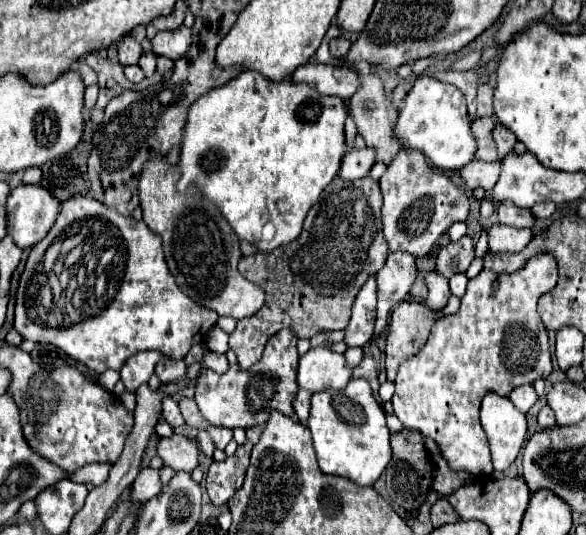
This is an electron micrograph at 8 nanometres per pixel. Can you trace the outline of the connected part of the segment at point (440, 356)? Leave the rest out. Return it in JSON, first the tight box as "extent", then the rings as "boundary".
{"extent":[391,255,557,477],"boundary":[[[537,255],[527,263],[527,267],[515,273],[493,273],[483,269],[475,279],[469,279],[459,311],[435,321],[429,339],[421,347],[421,351],[399,365],[395,377],[395,395],[391,399],[395,415],[407,427],[423,433],[423,437],[431,437],[453,469],[465,469],[479,477],[489,477],[493,473],[487,437],[479,425],[479,405],[487,391],[493,391],[497,395],[509,395],[515,387],[523,383],[533,383],[541,377],[547,379],[551,375],[553,365],[549,339],[537,311],[537,301],[545,293],[549,293],[555,283],[557,267],[551,255]]]}

